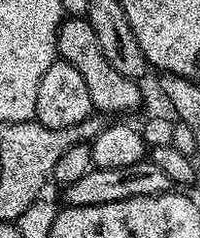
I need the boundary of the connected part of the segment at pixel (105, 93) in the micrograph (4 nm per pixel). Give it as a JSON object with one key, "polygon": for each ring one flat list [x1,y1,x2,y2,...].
{"polygon":[[79,16,62,19,57,31,57,55,71,66,75,66,75,70,79,70,84,84,87,85,87,91,91,93,93,107,98,113,133,112,140,106,142,85,119,74,119,70,114,70,111,62,103,58,103,50,99,50,95,30,91,30,88,20]]}

